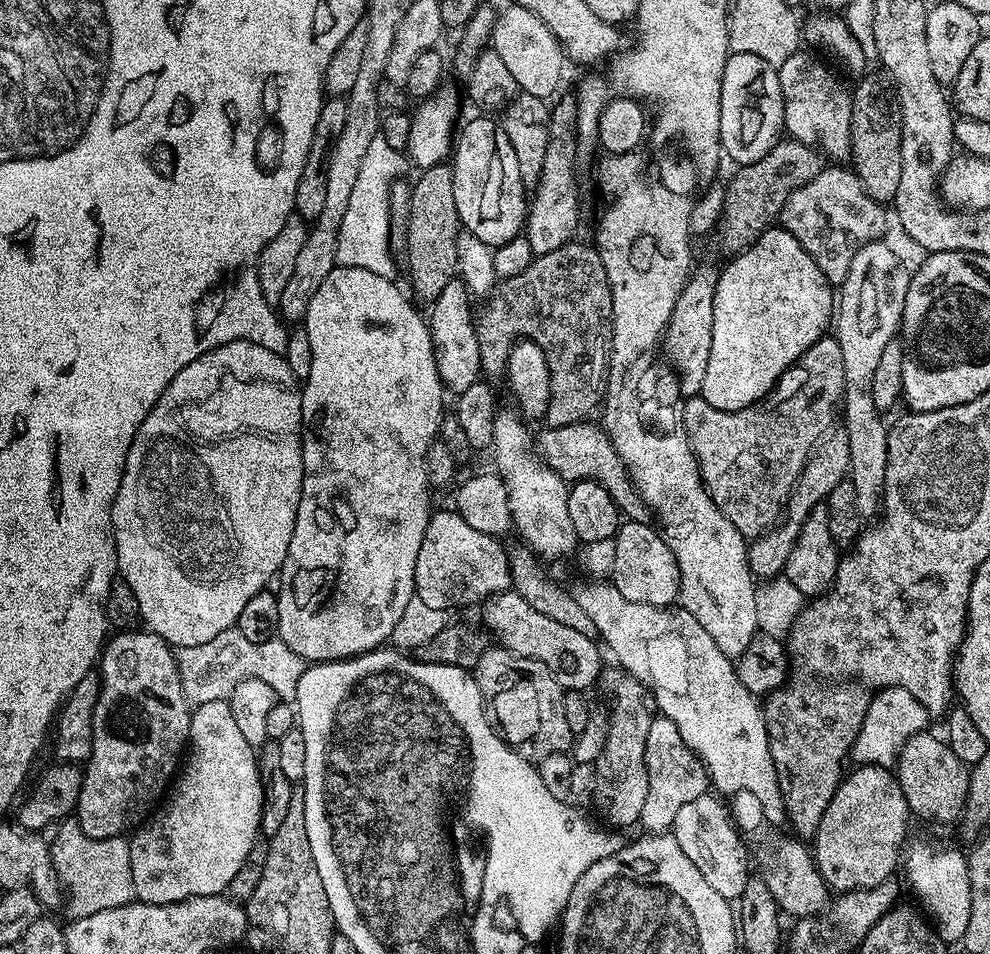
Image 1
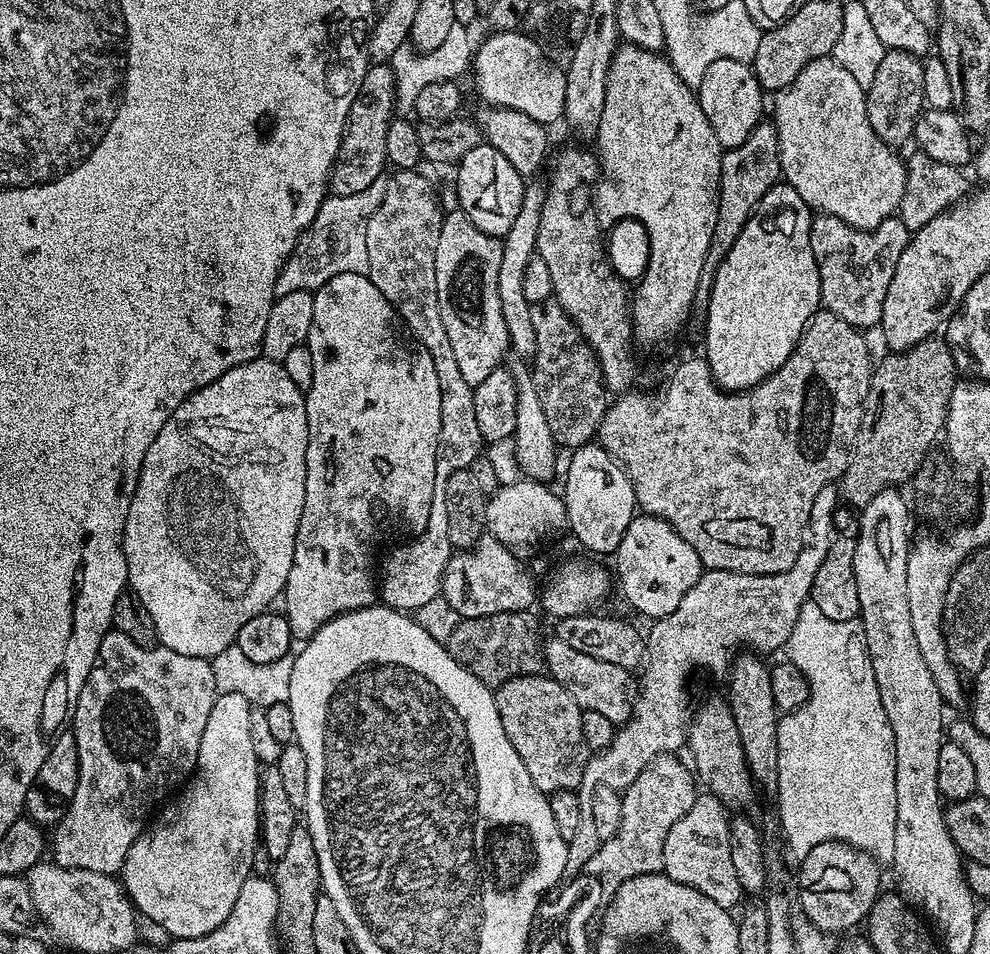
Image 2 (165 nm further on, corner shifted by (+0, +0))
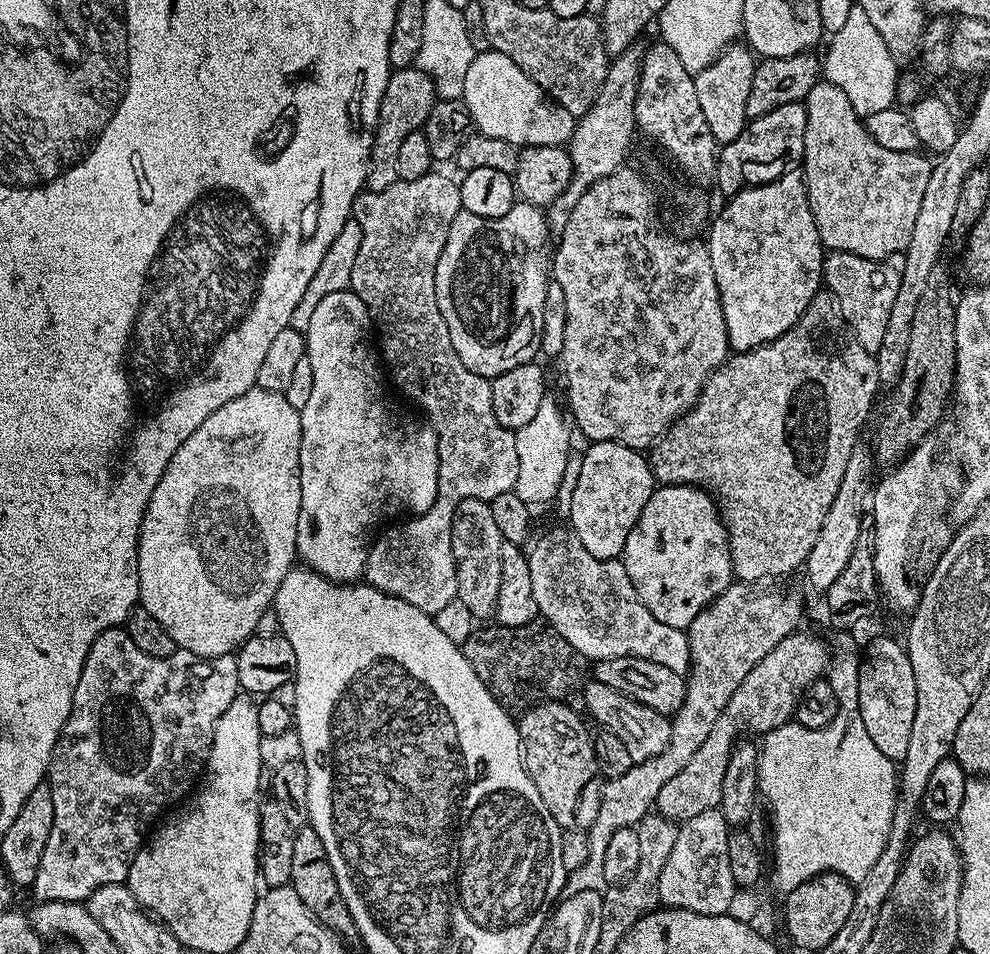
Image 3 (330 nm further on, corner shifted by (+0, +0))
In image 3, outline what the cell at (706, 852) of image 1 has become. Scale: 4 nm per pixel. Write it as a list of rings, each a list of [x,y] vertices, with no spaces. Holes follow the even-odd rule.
[[[719,808],[702,810],[694,818],[683,821],[678,827],[678,839],[666,866],[662,866],[662,878],[658,878],[660,904],[666,908],[694,910],[698,914],[723,916],[727,913],[738,885],[730,874],[730,857],[726,842],[730,825]]]

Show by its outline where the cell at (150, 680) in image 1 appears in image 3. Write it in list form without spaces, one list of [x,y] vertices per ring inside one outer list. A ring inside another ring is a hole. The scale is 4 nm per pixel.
[[[123,627],[107,628],[102,634],[98,634],[98,638],[94,638],[84,663],[82,678],[78,678],[78,686],[74,690],[70,718],[66,718],[66,726],[56,740],[52,761],[48,764],[46,783],[51,788],[54,798],[54,826],[50,826],[50,838],[46,842],[46,850],[42,850],[42,862],[38,862],[38,874],[31,887],[31,891],[36,892],[37,901],[49,900],[50,902],[78,904],[87,901],[88,896],[94,894],[94,890],[102,886],[123,884],[127,881],[130,866],[138,850],[144,845],[150,829],[165,815],[169,806],[183,801],[197,787],[208,763],[218,718],[226,714],[226,706],[230,706],[230,702],[234,702],[234,698],[241,695],[241,692],[242,689],[238,682],[238,662],[235,655],[202,658],[198,654],[178,650],[166,658],[154,658],[150,654],[142,654],[142,650],[134,646],[134,642]]]

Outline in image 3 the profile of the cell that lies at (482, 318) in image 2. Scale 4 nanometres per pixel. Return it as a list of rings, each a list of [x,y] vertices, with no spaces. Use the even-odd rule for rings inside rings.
[[[517,202],[512,209],[498,218],[482,218],[478,214],[470,214],[463,210],[450,222],[450,234],[446,234],[446,246],[442,246],[442,258],[438,258],[438,266],[434,274],[434,294],[438,302],[438,310],[442,310],[442,318],[446,318],[446,330],[450,330],[450,342],[454,342],[454,354],[462,358],[462,366],[479,376],[493,377],[506,374],[506,370],[514,370],[514,366],[533,363],[540,352],[540,336],[542,330],[542,310],[546,306],[546,290],[550,283],[550,244],[548,248],[548,217],[535,204]]]

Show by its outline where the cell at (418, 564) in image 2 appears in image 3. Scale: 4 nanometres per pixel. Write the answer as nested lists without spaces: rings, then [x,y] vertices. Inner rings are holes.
[[[433,170],[427,172],[422,178],[414,178],[413,180],[397,180],[395,184],[386,186],[386,190],[378,190],[377,192],[361,191],[354,205],[354,219],[356,219],[362,230],[362,246],[358,246],[358,258],[354,258],[354,270],[350,274],[351,292],[358,294],[358,298],[362,298],[362,302],[366,302],[366,306],[372,314],[375,331],[378,333],[379,339],[380,336],[384,339],[382,360],[390,373],[391,383],[393,380],[425,412],[423,415],[426,417],[427,423],[431,424],[436,432],[438,454],[440,455],[438,498],[434,502],[434,506],[430,506],[430,510],[426,510],[426,514],[405,519],[395,526],[385,527],[375,537],[372,547],[368,550],[363,579],[372,588],[382,590],[394,598],[402,598],[402,602],[410,602],[410,606],[418,606],[418,610],[422,610],[426,615],[433,618],[438,614],[438,610],[443,610],[446,606],[450,606],[450,602],[457,599],[458,596],[456,590],[456,563],[452,553],[452,519],[456,513],[456,507],[464,500],[486,500],[491,502],[494,498],[498,498],[498,494],[506,494],[513,491],[518,482],[518,442],[516,441],[516,433],[511,428],[503,428],[494,414],[492,381],[489,377],[474,374],[470,370],[466,370],[466,366],[462,366],[462,358],[458,358],[458,354],[454,354],[454,342],[450,342],[450,330],[446,330],[446,318],[442,318],[442,310],[438,310],[438,302],[434,294],[434,274],[438,266],[438,258],[442,258],[442,246],[446,246],[446,234],[450,234],[450,222],[454,222],[454,218],[462,210],[459,183],[455,179],[452,181],[448,176],[439,176],[438,172]]]

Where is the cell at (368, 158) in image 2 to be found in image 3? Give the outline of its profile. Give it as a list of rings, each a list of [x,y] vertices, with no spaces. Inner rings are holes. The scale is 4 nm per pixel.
[[[417,66],[397,68],[388,77],[386,94],[382,94],[380,120],[376,124],[376,137],[372,143],[372,153],[368,159],[367,191],[386,190],[386,186],[396,183],[398,149],[402,147],[406,134],[414,134],[423,129],[437,99],[436,86],[432,77]]]

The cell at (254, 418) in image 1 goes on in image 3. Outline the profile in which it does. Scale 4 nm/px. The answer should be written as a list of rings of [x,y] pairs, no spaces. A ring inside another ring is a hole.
[[[260,387],[246,390],[238,398],[220,406],[178,446],[174,458],[166,466],[158,486],[154,486],[154,494],[150,494],[150,502],[144,511],[140,537],[138,538],[138,584],[140,586],[139,607],[147,610],[151,616],[162,622],[162,630],[174,638],[177,649],[190,654],[198,654],[202,658],[215,656],[231,656],[240,645],[256,632],[258,620],[262,614],[273,607],[278,586],[282,586],[282,578],[297,563],[296,539],[298,538],[298,510],[302,506],[302,486],[300,485],[300,409],[290,406],[283,392],[271,392]]]

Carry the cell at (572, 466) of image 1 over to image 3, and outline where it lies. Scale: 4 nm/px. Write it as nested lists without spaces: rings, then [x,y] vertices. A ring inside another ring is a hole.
[[[827,290],[816,293],[816,297],[806,306],[802,318],[786,334],[760,348],[752,348],[749,352],[736,352],[729,355],[721,368],[704,383],[695,406],[684,413],[679,420],[668,427],[667,432],[652,445],[650,463],[652,475],[661,485],[691,484],[694,488],[702,488],[718,501],[722,513],[724,531],[728,534],[728,549],[732,559],[732,575],[740,582],[768,582],[771,576],[788,576],[795,568],[805,567],[810,550],[822,530],[822,522],[842,486],[842,474],[846,474],[846,462],[850,462],[850,454],[857,447],[860,427],[872,408],[872,399],[876,396],[876,388],[881,387],[873,353],[867,352],[853,336],[851,328],[842,318],[842,310],[838,306],[838,298]]]

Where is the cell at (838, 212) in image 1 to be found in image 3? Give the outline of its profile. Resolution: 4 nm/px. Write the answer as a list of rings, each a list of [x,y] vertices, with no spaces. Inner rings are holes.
[[[829,251],[825,255],[823,283],[827,291],[838,298],[842,318],[867,352],[875,354],[882,346],[882,338],[886,338],[886,321],[890,319],[898,286],[902,286],[903,269],[904,257],[900,254],[888,256],[885,260],[871,260],[849,252]]]

